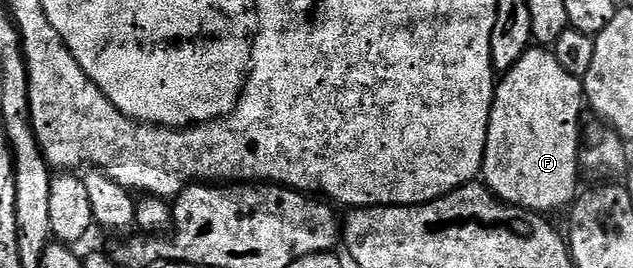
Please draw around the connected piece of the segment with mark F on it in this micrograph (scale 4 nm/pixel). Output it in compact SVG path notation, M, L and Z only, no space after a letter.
M530 48L510 70L500 75L501 83L492 91L493 106L487 128L485 159L481 165L484 185L501 201L511 206L521 206L542 216L552 215L552 210L564 211L579 193L579 155L583 141L582 79L571 76L549 48Z

